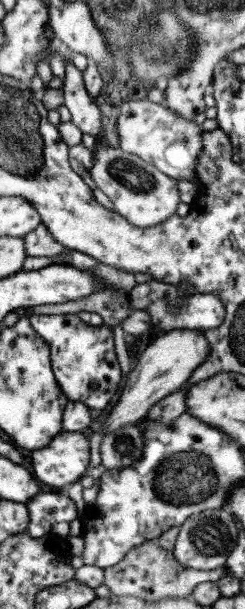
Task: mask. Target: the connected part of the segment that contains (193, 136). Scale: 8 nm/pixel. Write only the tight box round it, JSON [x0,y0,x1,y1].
[116,100,202,181]

